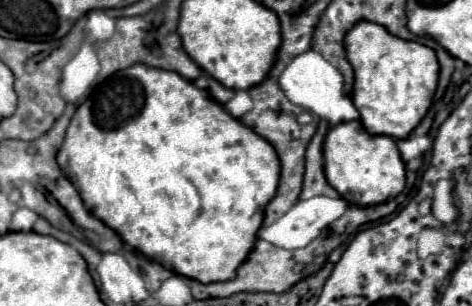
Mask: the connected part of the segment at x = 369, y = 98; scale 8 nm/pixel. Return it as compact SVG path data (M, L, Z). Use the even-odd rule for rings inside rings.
M359 21L345 35L347 59L355 69L353 103L369 135L405 139L431 107L439 79L439 62L433 49L391 35L383 25Z

